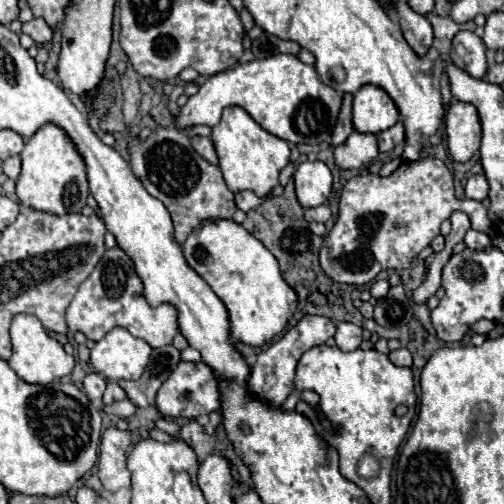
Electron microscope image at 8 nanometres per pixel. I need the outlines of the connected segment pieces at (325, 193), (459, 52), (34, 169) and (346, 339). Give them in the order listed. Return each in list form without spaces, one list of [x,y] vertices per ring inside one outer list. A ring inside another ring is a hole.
[[[320,160],[302,162],[294,172],[296,196],[302,208],[320,206],[328,200],[332,190],[332,174],[328,166]]]
[[[460,30],[452,40],[450,60],[458,64],[458,68],[466,70],[474,78],[484,78],[486,74],[486,46],[480,36],[470,30]]]
[[[54,124],[42,126],[24,146],[22,172],[16,182],[16,196],[20,204],[34,208],[38,212],[48,212],[56,216],[82,212],[88,198],[88,180],[82,158],[78,156],[74,144],[68,136]]]
[[[340,322],[338,324],[338,330],[336,330],[336,346],[344,352],[352,352],[360,346],[362,342],[362,328],[356,326],[356,324],[350,324],[350,322]]]

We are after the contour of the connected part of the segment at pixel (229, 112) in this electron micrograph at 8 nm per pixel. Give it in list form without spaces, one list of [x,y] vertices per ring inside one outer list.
[[[230,106],[222,112],[222,120],[212,128],[212,142],[220,158],[220,170],[232,192],[252,190],[258,196],[270,194],[278,186],[278,174],[290,160],[288,142],[266,132],[254,122],[254,118],[240,106]]]

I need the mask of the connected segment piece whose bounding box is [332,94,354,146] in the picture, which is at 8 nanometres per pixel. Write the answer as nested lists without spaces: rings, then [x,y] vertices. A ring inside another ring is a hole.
[[[344,94],[344,104],[342,104],[342,110],[340,110],[340,116],[338,116],[338,124],[332,132],[332,146],[344,144],[346,138],[352,132],[354,132],[354,126],[352,126],[352,96]]]

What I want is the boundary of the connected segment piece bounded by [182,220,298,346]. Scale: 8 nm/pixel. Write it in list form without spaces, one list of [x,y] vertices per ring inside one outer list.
[[[232,220],[200,224],[182,244],[188,266],[198,272],[224,302],[230,320],[230,336],[248,346],[262,346],[288,326],[298,296],[284,280],[278,260],[244,226]]]

